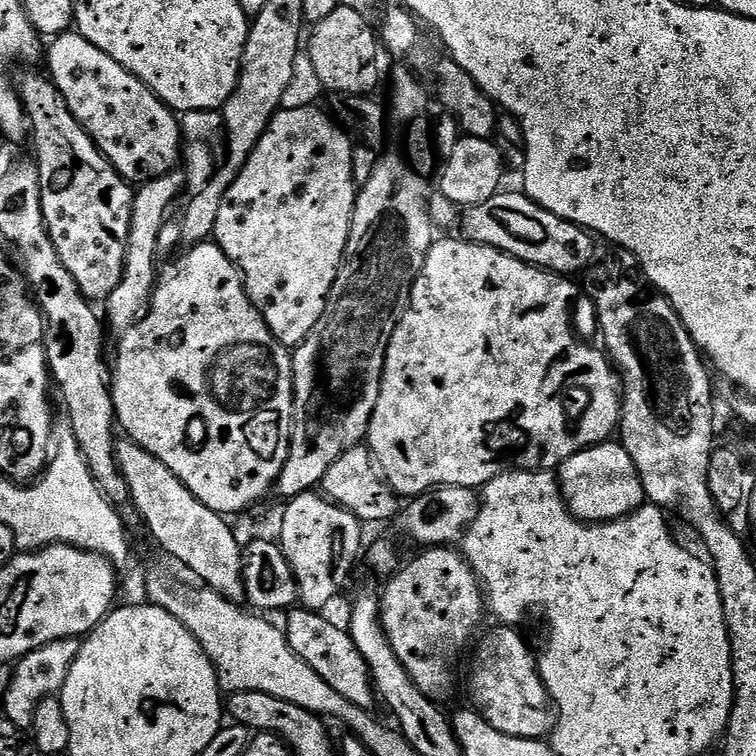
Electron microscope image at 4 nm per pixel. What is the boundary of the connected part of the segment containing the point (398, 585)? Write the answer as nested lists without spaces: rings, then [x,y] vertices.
[[[432,546],[417,560],[403,565],[387,581],[380,602],[380,621],[398,654],[398,662],[406,666],[414,686],[426,698],[445,702],[456,692],[456,667],[460,655],[468,648],[472,635],[486,616],[486,597],[476,572],[459,551],[448,546]]]

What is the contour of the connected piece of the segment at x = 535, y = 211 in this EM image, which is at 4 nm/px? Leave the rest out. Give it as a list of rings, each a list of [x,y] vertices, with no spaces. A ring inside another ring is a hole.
[[[504,190],[486,202],[471,205],[463,213],[463,228],[463,239],[473,244],[485,244],[531,264],[533,268],[559,272],[569,278],[575,277],[575,272],[583,273],[593,263],[592,255],[596,252],[597,241],[593,233],[578,224],[571,224],[569,220],[558,218],[520,190]]]

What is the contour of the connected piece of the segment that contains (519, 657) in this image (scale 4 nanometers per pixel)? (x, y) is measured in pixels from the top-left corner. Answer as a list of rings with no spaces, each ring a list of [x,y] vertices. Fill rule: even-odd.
[[[496,626],[496,629],[485,638],[476,652],[476,661],[472,664],[472,696],[476,699],[475,707],[484,721],[494,730],[502,730],[502,734],[510,734],[518,738],[543,740],[556,726],[556,714],[552,696],[544,684],[538,671],[538,660],[528,649],[528,644],[519,636],[512,626]]]

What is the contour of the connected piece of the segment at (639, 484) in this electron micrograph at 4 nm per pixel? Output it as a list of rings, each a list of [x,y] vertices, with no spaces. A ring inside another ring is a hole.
[[[619,442],[595,444],[593,448],[587,448],[578,454],[574,454],[565,464],[560,465],[558,479],[560,482],[560,493],[564,495],[564,502],[568,506],[568,511],[581,522],[621,520],[624,516],[631,515],[646,500],[644,483],[640,480],[638,470],[634,466],[628,451]]]

